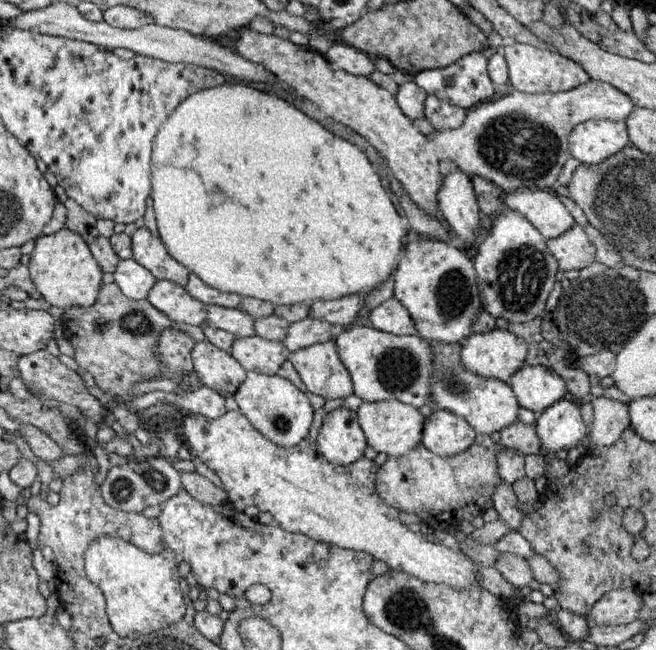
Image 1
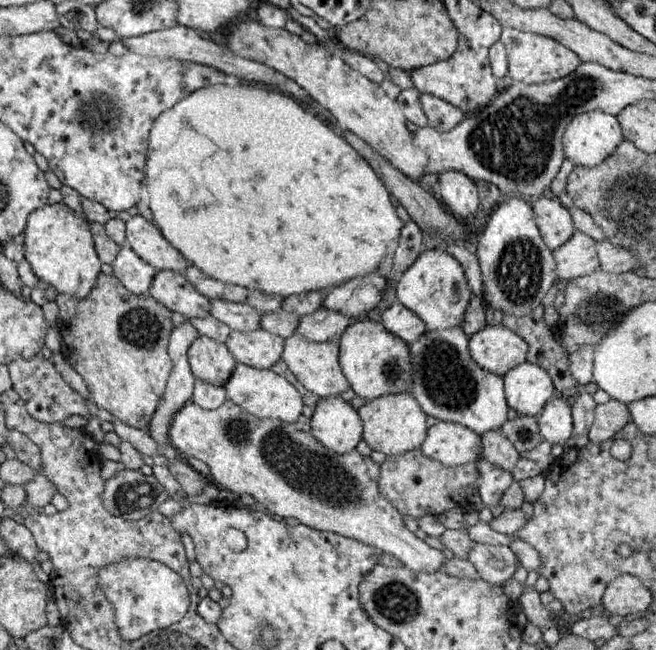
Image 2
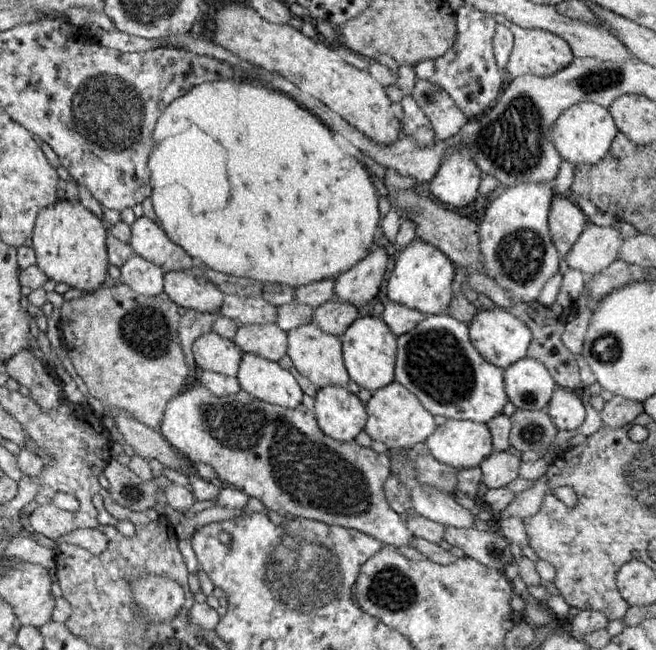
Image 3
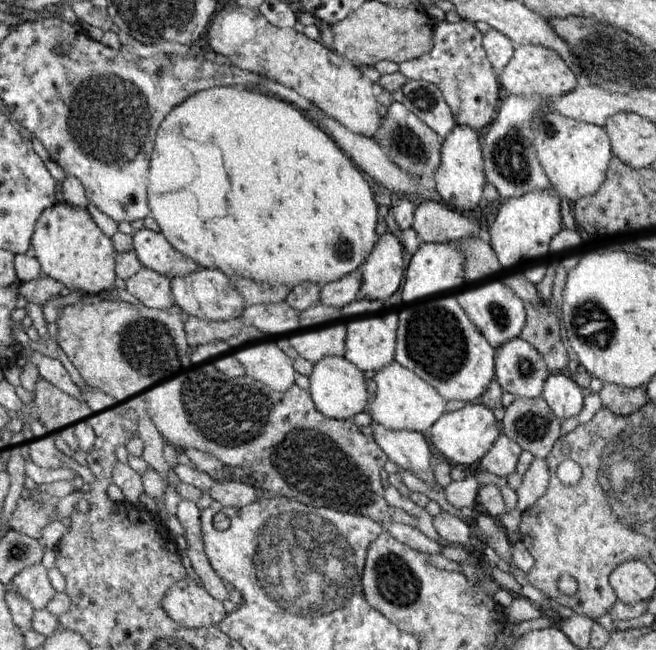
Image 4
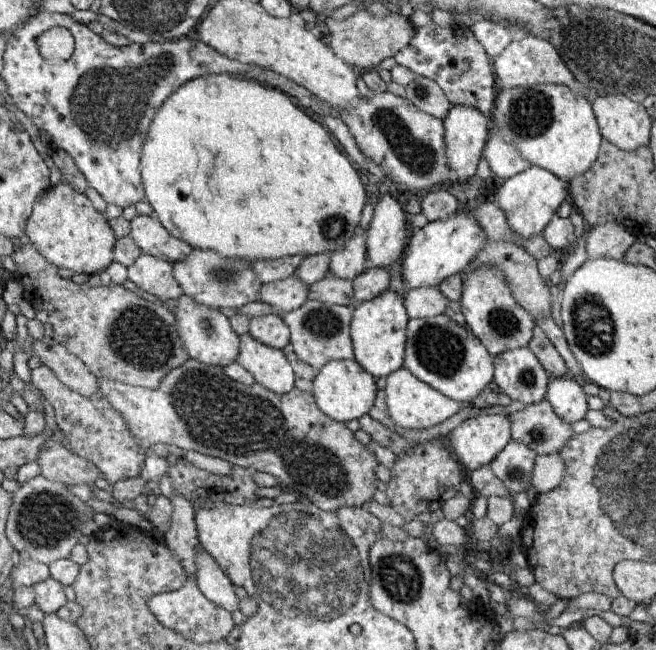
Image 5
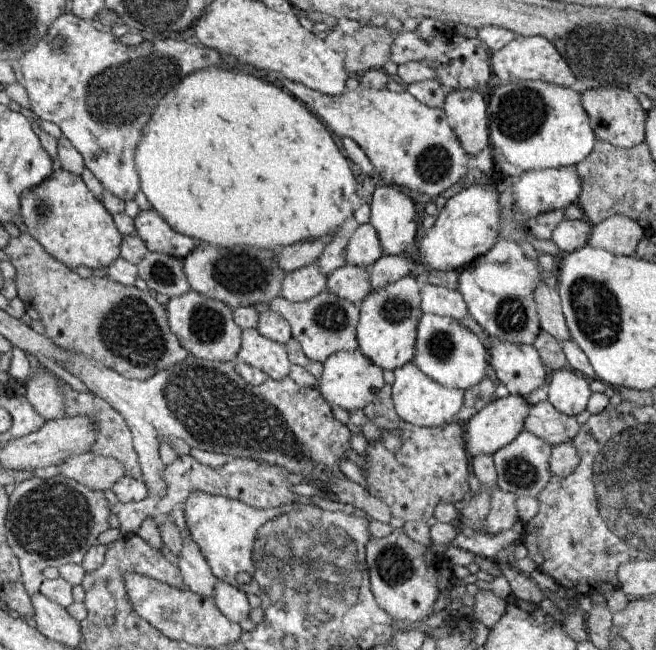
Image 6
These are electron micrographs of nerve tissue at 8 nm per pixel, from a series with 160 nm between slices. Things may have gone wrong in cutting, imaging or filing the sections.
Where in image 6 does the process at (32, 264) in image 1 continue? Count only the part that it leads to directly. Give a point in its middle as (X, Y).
(74, 226)

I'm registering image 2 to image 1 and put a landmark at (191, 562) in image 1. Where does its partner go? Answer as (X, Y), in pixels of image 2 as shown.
(193, 557)

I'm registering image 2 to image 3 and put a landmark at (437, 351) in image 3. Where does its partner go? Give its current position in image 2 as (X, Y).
(441, 350)

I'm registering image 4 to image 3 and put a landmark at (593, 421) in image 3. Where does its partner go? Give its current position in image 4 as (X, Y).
(587, 414)

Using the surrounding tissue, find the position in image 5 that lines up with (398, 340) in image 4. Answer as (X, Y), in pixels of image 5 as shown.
(403, 354)

